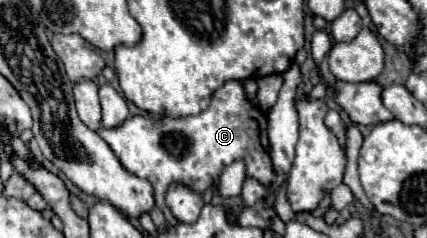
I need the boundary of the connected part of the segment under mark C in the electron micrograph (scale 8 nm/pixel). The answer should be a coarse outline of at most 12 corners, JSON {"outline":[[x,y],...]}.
{"outline":[[242,82],[196,116],[98,128],[130,174],[204,194],[238,158],[270,182],[267,115]]}

